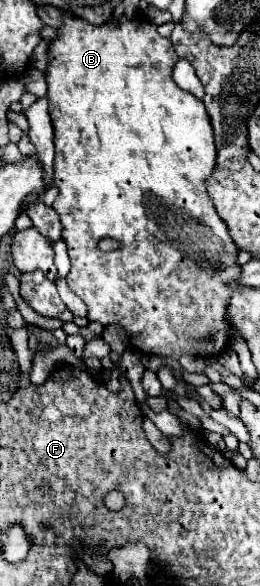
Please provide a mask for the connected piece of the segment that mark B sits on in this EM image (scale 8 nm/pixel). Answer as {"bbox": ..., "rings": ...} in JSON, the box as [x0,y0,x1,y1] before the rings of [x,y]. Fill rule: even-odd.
{"bbox":[46,16,244,360],"rings":[[[66,16],[64,26],[58,30],[58,38],[52,40],[48,52],[48,68],[46,68],[46,82],[48,82],[48,102],[50,102],[50,116],[54,124],[54,144],[56,144],[56,158],[54,158],[54,184],[58,186],[60,194],[52,204],[54,210],[60,214],[62,220],[62,240],[68,246],[68,256],[72,260],[72,270],[68,272],[68,286],[70,290],[82,298],[88,306],[88,320],[100,322],[106,326],[120,326],[128,334],[132,348],[138,348],[144,354],[154,354],[160,358],[180,360],[182,356],[194,358],[208,358],[218,356],[230,342],[230,322],[226,320],[226,312],[230,306],[230,296],[234,290],[244,288],[238,284],[242,276],[242,266],[236,262],[240,248],[228,234],[228,226],[218,216],[210,194],[206,190],[206,178],[212,176],[216,166],[216,144],[214,144],[214,130],[202,100],[192,96],[190,92],[178,88],[172,80],[172,70],[178,56],[172,50],[170,38],[164,38],[156,32],[156,24],[150,22],[146,16],[140,18],[120,18],[118,26],[92,26],[76,16]],[[102,238],[118,240],[118,248],[110,252],[102,252],[98,242]]]}

